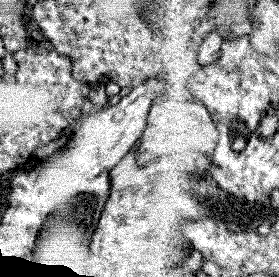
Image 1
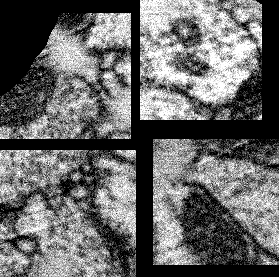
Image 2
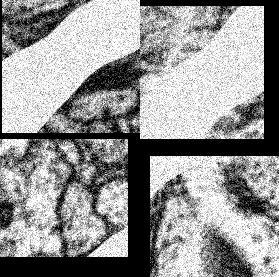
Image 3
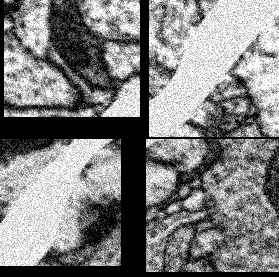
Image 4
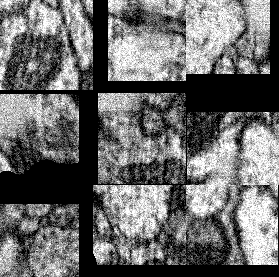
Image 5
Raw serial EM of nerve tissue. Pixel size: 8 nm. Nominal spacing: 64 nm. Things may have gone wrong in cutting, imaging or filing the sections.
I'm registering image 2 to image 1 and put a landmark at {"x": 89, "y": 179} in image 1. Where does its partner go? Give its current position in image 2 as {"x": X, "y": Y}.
{"x": 176, "y": 206}

